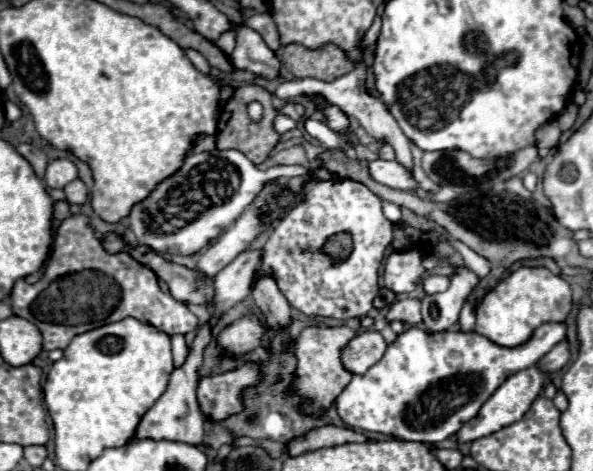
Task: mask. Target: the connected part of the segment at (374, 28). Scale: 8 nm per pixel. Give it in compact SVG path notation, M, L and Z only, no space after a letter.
M376 16L376 18L374 18L372 26L366 30L366 34L364 34L364 38L358 42L358 46L360 46L362 50L366 50L368 46L372 46L372 44L376 42L378 34L380 34L380 16Z

